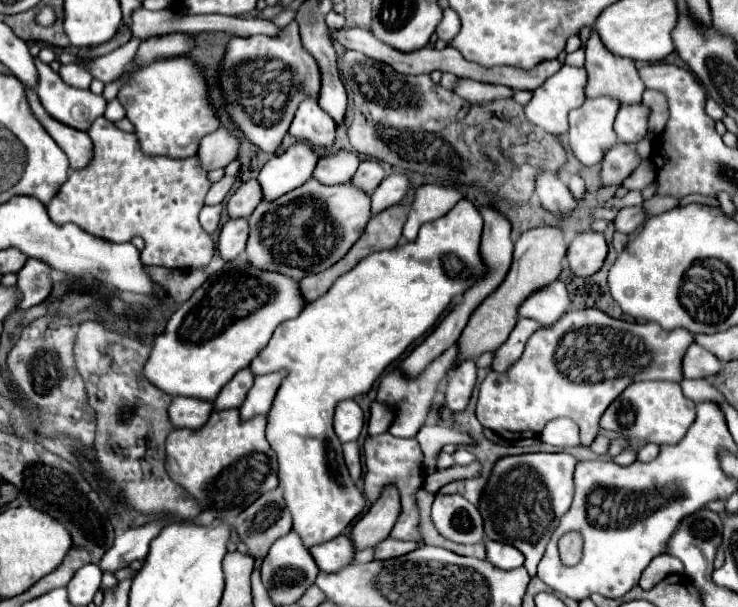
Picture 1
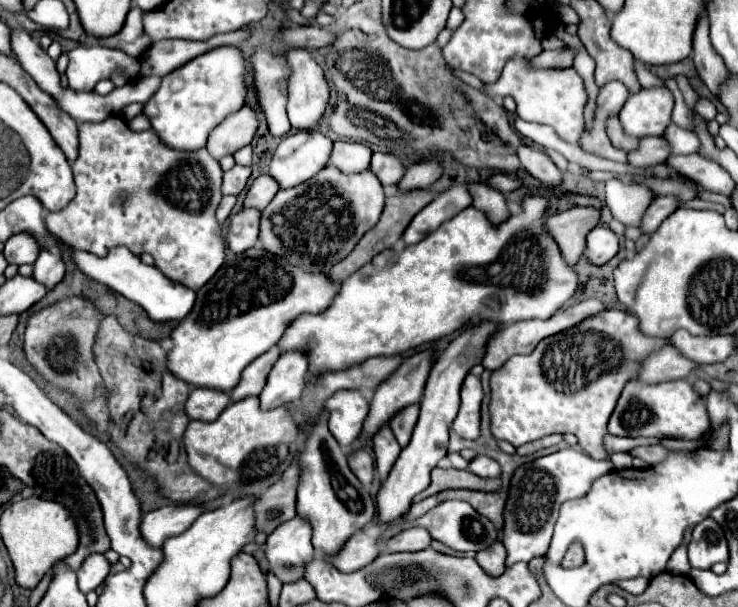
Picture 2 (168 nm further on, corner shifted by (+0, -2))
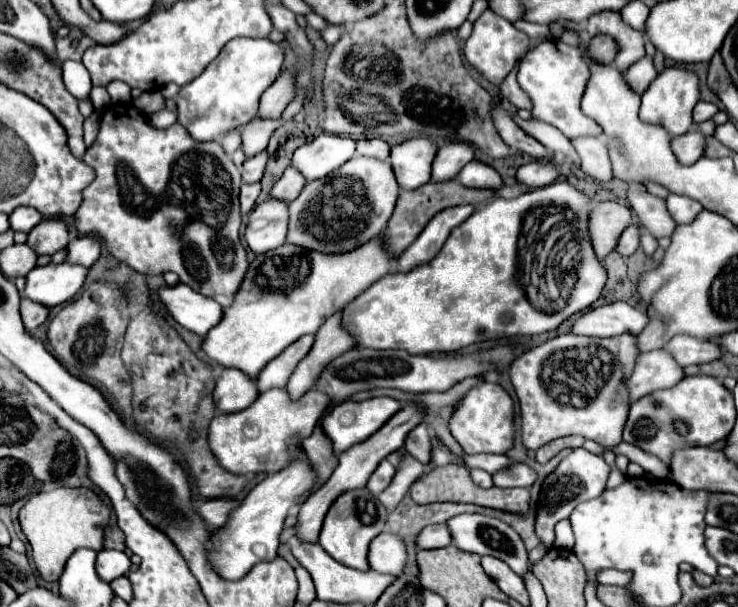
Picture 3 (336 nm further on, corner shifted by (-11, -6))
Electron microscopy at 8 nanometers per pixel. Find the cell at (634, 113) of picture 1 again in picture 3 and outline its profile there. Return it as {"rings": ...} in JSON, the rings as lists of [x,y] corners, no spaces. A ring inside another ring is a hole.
{"rings":[[[671,66],[659,72],[651,86],[643,92],[639,118],[649,124],[659,124],[671,132],[671,136],[681,136],[693,128],[693,106],[699,102],[699,78],[695,72]]]}

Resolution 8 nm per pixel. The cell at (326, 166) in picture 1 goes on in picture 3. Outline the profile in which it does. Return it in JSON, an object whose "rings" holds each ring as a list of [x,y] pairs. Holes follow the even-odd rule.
{"rings":[[[363,138],[357,142],[357,154],[359,156],[373,156],[377,160],[389,158],[391,146],[379,138]]]}

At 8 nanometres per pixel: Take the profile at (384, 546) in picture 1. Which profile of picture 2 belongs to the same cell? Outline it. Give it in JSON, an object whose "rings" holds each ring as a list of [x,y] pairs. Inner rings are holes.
{"rings":[[[410,528],[386,542],[386,552],[420,552],[430,546],[432,536],[424,528]]]}

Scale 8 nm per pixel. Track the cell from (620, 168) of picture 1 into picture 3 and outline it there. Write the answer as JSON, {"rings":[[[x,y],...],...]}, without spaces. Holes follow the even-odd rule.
{"rings":[[[691,130],[683,136],[677,136],[671,142],[671,146],[673,146],[673,152],[675,152],[675,156],[679,158],[681,164],[693,164],[703,156],[705,146],[707,146],[705,140],[707,138],[699,130]]]}

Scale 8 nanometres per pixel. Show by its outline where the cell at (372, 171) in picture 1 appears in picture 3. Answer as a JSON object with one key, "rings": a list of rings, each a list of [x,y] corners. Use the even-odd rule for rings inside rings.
{"rings":[[[411,138],[391,148],[391,164],[397,182],[403,190],[415,190],[431,180],[431,162],[437,154],[437,144],[427,138]]]}

